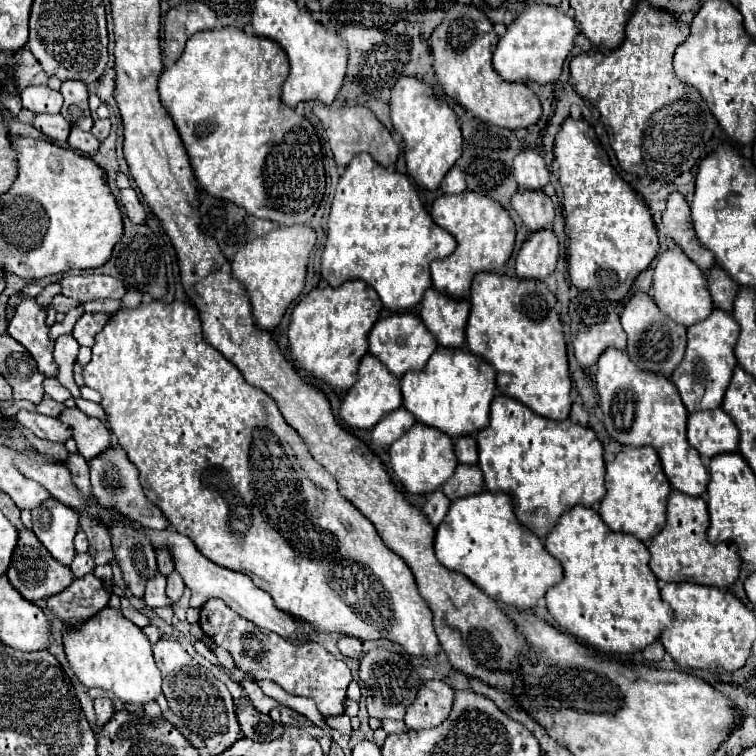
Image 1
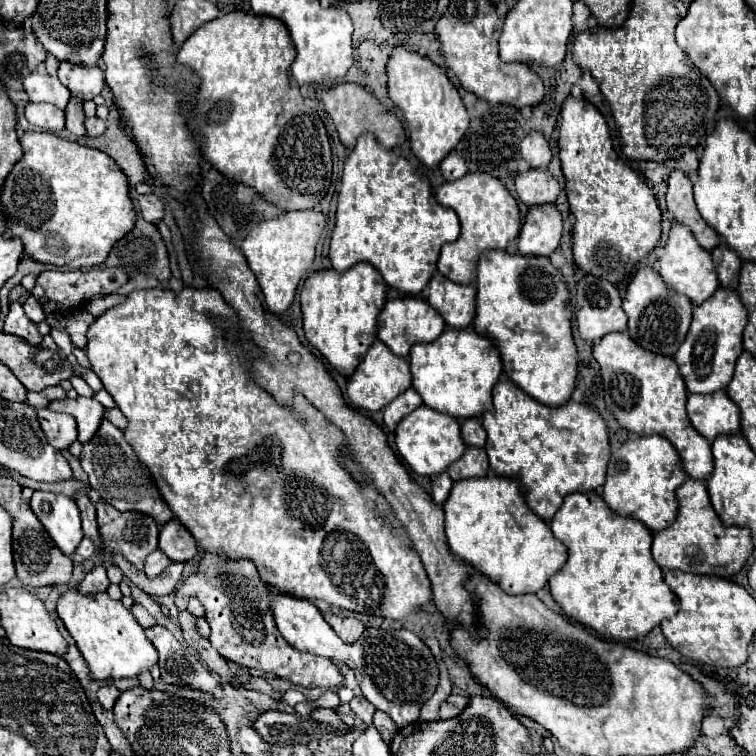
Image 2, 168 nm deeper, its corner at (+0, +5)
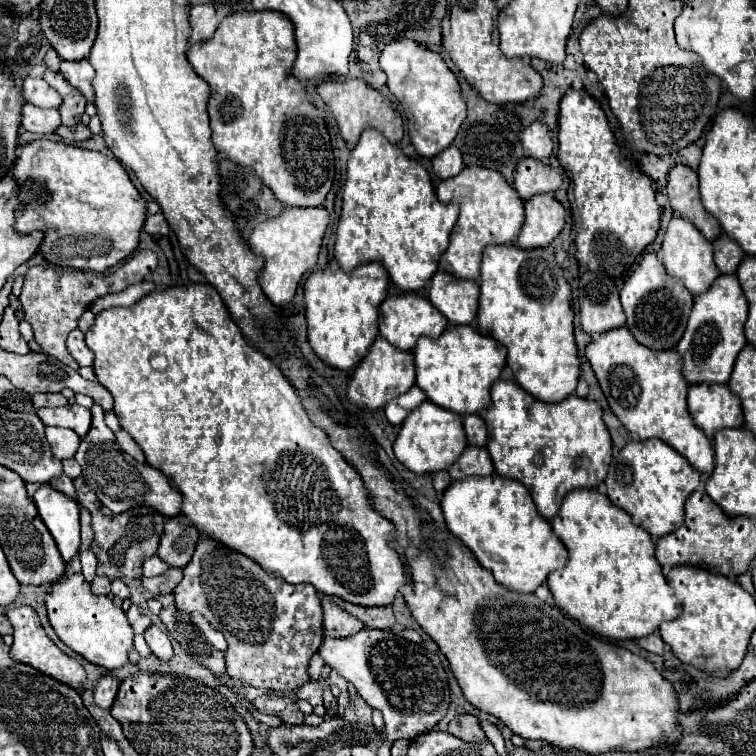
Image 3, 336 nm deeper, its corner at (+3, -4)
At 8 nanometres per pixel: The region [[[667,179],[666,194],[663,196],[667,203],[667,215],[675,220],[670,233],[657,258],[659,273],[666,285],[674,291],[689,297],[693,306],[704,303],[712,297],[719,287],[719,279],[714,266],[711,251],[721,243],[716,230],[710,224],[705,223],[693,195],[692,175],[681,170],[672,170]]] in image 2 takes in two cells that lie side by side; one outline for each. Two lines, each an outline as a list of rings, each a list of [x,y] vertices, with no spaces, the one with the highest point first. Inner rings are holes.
[[[672,170],[666,179],[668,190],[663,198],[668,206],[667,215],[675,222],[690,227],[702,248],[711,252],[722,240],[716,230],[710,224],[705,223],[705,219],[698,211],[693,195],[694,179],[692,175],[681,170]]]
[[[675,222],[657,258],[659,273],[666,285],[674,291],[689,297],[693,306],[704,303],[712,297],[719,287],[719,279],[714,266],[711,252],[702,248],[690,227],[680,222]]]

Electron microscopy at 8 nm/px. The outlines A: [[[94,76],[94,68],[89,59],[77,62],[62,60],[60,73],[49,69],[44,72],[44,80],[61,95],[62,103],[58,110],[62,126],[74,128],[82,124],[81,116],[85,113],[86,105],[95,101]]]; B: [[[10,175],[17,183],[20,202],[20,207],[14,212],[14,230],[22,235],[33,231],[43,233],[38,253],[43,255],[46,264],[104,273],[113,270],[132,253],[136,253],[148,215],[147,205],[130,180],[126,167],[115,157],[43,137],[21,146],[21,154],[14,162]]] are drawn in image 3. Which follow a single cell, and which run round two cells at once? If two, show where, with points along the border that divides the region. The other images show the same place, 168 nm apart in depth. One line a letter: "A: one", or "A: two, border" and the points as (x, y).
A: two, border (60, 72), (74, 87), (88, 102)
B: one

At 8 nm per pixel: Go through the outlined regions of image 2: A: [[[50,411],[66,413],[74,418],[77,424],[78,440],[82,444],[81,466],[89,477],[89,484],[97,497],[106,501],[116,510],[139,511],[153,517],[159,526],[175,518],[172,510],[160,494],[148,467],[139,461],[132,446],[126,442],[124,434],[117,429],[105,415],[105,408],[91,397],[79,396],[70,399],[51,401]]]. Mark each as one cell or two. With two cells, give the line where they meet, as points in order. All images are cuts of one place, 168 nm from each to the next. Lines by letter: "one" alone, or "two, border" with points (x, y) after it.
A: two, border (104, 414), (94, 434), (82, 444)

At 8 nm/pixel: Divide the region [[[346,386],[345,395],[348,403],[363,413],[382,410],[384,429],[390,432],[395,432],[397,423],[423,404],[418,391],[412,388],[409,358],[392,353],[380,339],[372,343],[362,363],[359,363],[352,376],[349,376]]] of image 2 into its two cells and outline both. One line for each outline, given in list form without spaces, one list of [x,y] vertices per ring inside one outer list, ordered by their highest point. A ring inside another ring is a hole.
[[[376,339],[362,363],[359,363],[352,376],[349,376],[346,386],[346,399],[353,408],[363,413],[383,411],[393,399],[412,386],[409,358],[392,353],[380,339]]]
[[[412,386],[409,387],[404,393],[398,395],[396,399],[393,399],[392,402],[383,409],[384,429],[395,432],[397,423],[422,404],[422,397],[420,397],[418,391],[414,390]]]

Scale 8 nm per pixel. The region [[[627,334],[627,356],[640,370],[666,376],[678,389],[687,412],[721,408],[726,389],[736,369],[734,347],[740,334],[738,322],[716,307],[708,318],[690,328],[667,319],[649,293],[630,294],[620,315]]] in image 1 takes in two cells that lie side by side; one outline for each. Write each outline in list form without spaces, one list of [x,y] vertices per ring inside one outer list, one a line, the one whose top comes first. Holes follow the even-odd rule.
[[[649,293],[630,294],[626,299],[624,311],[620,315],[621,326],[627,334],[627,356],[640,370],[653,372],[670,378],[678,368],[685,354],[687,328],[667,319],[653,301]]]
[[[716,307],[708,318],[687,328],[683,360],[669,378],[678,389],[687,412],[714,411],[716,408],[721,408],[726,389],[737,365],[734,347],[739,334],[738,322],[732,315],[718,311]]]

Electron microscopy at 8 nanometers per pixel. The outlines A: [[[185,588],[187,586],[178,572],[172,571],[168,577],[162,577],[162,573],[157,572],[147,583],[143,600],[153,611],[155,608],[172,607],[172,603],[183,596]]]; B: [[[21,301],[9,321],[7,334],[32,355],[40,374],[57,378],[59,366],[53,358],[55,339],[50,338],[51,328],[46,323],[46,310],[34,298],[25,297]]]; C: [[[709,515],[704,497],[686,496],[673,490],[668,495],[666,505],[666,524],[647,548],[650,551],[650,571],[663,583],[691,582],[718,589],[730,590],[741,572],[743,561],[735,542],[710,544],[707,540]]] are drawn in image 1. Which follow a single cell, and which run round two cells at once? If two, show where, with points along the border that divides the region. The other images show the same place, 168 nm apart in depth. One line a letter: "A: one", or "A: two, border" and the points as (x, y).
A: two, border (167, 577), (164, 592), (173, 601)
B: one
C: one

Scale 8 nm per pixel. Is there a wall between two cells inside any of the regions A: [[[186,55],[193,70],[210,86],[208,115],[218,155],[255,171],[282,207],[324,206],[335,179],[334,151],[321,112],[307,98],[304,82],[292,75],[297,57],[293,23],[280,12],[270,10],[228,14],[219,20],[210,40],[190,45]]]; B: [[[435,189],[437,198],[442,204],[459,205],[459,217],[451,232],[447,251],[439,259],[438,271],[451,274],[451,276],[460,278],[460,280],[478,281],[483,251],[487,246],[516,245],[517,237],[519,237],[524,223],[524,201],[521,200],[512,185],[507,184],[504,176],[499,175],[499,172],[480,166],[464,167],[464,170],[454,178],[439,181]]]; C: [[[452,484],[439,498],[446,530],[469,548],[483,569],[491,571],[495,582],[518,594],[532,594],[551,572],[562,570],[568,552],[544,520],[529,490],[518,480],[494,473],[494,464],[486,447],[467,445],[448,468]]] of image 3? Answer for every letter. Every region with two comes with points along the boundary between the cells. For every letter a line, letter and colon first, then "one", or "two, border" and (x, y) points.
A: one
B: one
C: two, border (494, 473), (484, 476), (470, 475), (463, 479), (452, 481)

